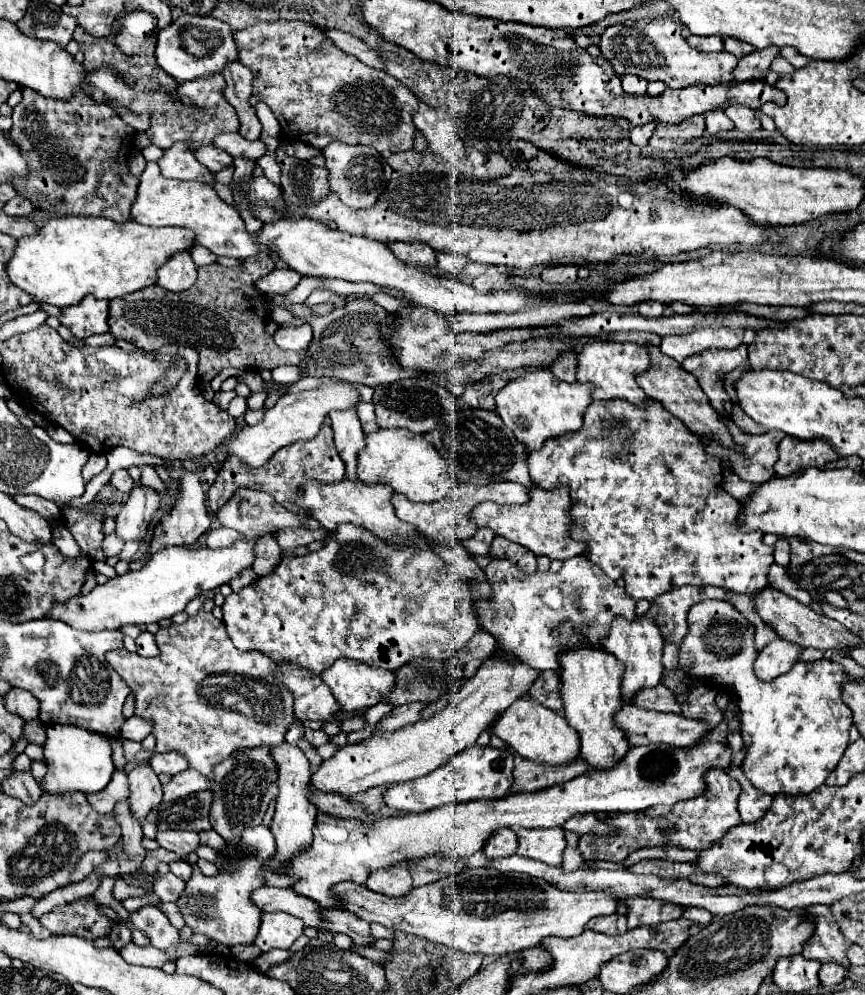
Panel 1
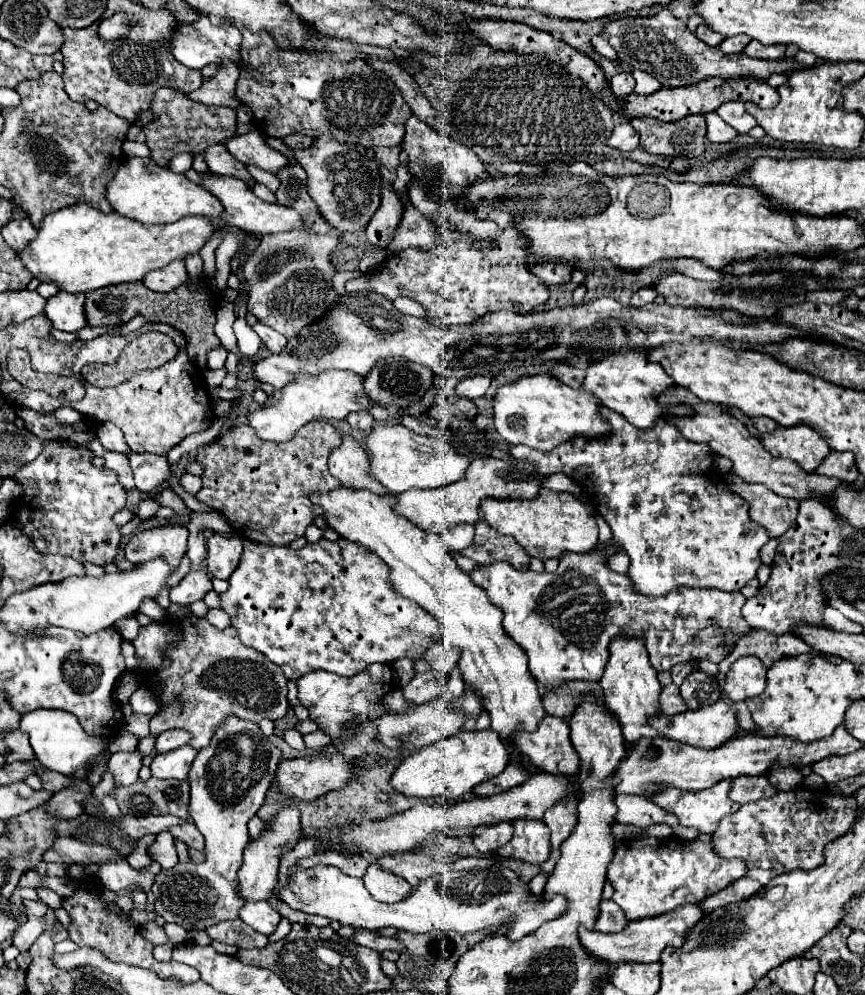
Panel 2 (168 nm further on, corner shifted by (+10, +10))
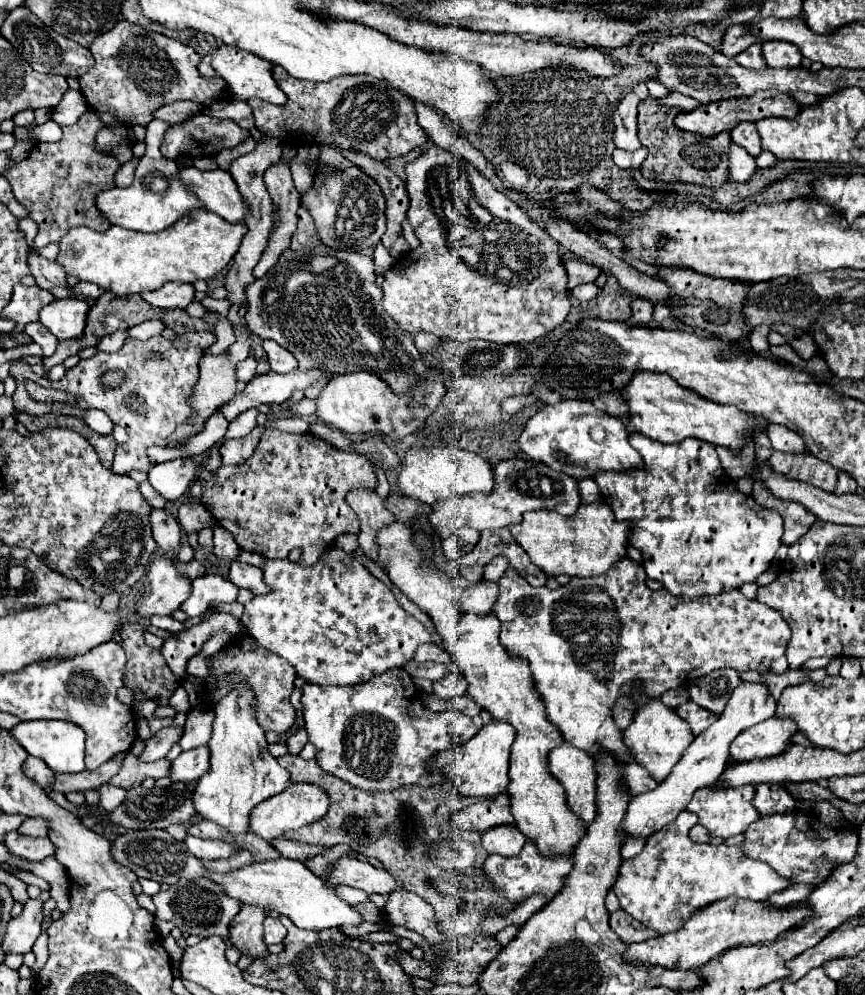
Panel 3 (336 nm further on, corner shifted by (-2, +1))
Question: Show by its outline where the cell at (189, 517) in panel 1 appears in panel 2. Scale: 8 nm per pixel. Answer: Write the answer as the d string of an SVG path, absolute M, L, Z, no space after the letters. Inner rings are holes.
M161 525L155 529L139 531L125 545L125 557L131 563L149 561L153 557L165 557L173 569L179 567L187 551L189 531L183 525Z

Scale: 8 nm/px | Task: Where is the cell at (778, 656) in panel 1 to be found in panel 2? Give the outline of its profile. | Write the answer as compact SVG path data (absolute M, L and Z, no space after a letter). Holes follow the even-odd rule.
M741 657L731 665L731 671L727 673L725 693L733 701L745 701L749 697L761 695L765 689L765 673L767 667L759 657Z

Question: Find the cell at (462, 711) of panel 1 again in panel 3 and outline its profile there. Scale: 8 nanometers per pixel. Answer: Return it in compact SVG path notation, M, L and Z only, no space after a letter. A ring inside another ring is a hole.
M289 784L281 794L257 804L249 816L249 830L257 834L263 840L275 840L281 838L287 830L297 830L301 826L307 826L311 822L317 822L325 816L325 810L329 808L329 800L325 798L323 790L317 790L317 786L309 784Z

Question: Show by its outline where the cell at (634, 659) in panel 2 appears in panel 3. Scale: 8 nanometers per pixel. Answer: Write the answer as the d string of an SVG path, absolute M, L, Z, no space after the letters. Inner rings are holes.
M635 690L631 700L635 700L641 708L637 710L633 724L625 730L625 744L633 750L637 762L641 762L641 766L645 766L653 774L653 778L661 782L677 764L677 760L681 758L681 754L693 742L695 736L691 734L689 724L681 720L673 708L661 704L659 698L645 698L641 690Z

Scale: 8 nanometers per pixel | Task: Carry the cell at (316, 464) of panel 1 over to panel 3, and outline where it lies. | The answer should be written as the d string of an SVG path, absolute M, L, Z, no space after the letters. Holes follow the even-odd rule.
M265 428L253 456L245 464L221 466L215 474L203 470L199 482L203 486L201 502L213 514L217 524L233 534L241 550L257 552L269 560L283 560L293 548L301 548L301 566L315 564L321 554L333 548L339 534L353 534L359 530L357 516L345 502L347 492L377 488L377 476L365 456L343 452L311 432L289 434L277 428Z

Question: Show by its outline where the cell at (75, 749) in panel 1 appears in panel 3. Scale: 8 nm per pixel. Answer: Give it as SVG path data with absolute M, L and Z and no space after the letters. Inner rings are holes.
M29 720L11 728L13 738L27 750L27 754L41 758L53 772L81 772L85 770L85 732L77 724L65 720Z

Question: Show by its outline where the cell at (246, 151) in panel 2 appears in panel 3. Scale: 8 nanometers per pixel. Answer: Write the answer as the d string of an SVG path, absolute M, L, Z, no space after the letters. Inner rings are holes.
M285 162L269 166L269 170L265 170L263 180L277 212L277 226L271 232L269 246L265 248L265 254L261 256L261 262L255 266L255 276L259 278L265 276L273 268L277 258L291 244L291 236L297 226L297 210L299 210L299 192L293 186L291 170Z

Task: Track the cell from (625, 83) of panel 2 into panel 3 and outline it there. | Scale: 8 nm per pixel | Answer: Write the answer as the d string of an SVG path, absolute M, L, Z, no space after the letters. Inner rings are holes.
M629 92L619 102L619 108L613 114L613 122L615 122L613 142L615 142L615 148L619 150L633 152L641 148L641 142L637 138L637 104L639 104L639 98L633 92Z

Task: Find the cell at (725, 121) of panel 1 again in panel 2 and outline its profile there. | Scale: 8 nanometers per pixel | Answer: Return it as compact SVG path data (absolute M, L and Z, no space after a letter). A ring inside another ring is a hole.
M715 111L705 113L705 119L707 119L707 139L709 141L725 143L737 135L737 131L733 127L729 127L725 121L721 121L721 117Z

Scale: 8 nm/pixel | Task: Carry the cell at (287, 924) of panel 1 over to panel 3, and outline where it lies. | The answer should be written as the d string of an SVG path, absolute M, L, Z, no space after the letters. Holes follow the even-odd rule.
M265 918L263 920L263 930L265 930L265 934L263 934L265 944L279 944L279 942L283 942L283 938L287 934L285 926L275 918Z

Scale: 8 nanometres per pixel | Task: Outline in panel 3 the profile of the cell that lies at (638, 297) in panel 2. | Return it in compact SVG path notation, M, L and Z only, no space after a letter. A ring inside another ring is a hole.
M635 298L631 302L631 312L633 312L633 320L637 324L651 324L651 314L653 314L653 304L649 300L643 298Z

